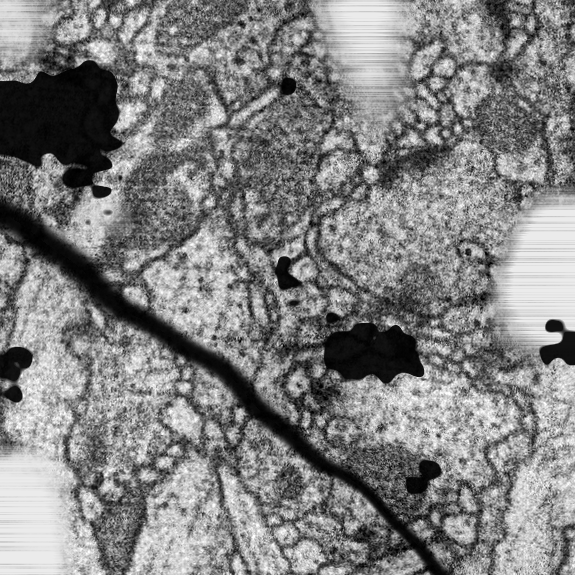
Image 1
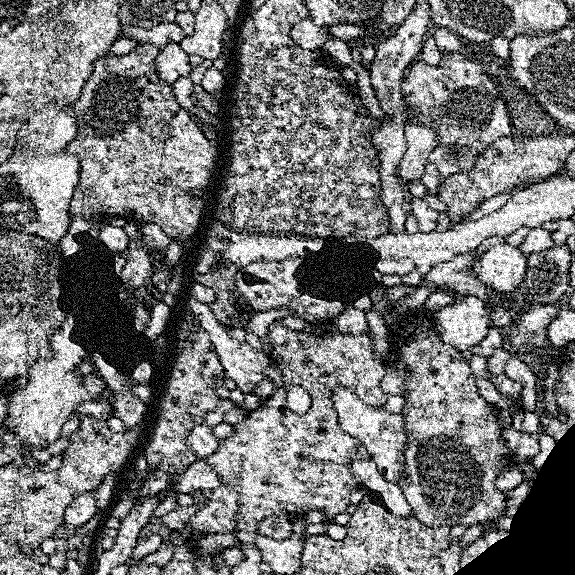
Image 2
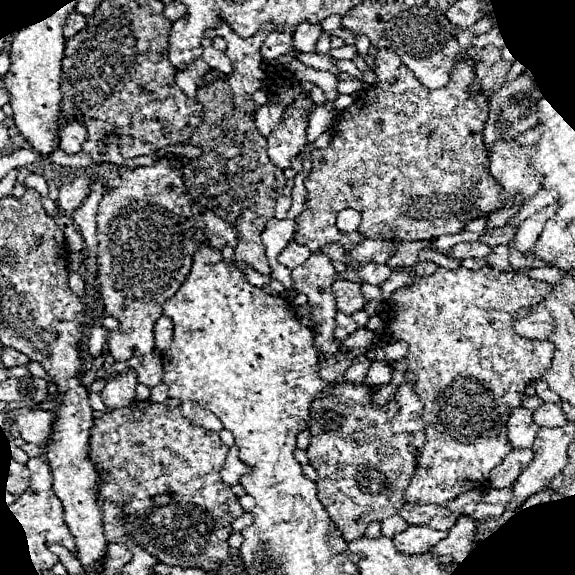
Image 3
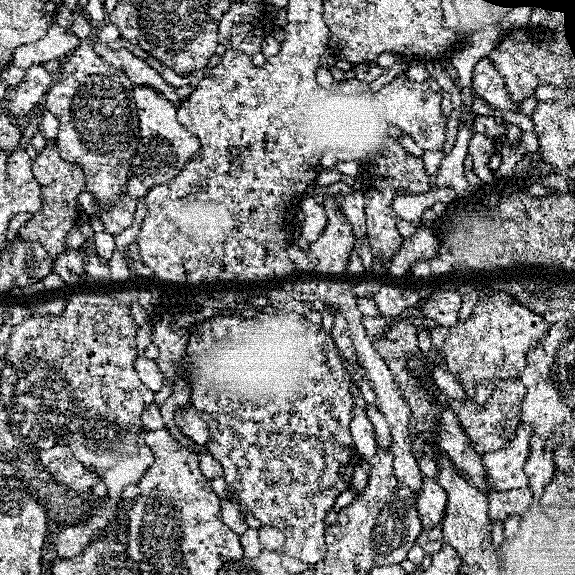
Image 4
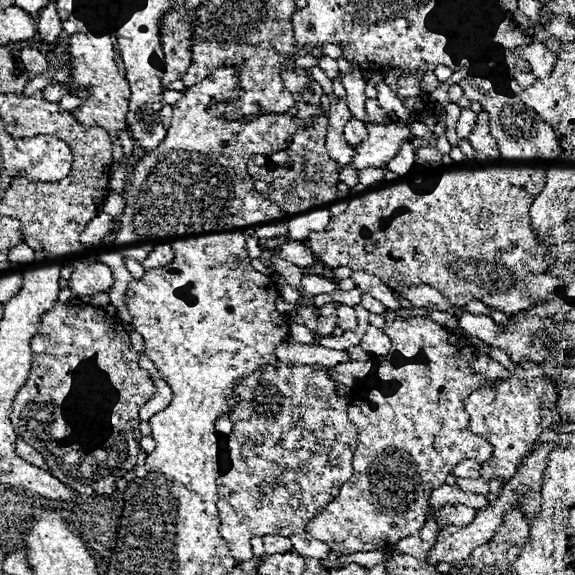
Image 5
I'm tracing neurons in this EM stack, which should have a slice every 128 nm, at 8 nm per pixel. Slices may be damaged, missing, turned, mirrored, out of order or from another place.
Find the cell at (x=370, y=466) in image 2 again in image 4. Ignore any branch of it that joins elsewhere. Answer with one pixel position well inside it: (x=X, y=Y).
(x=140, y=73)

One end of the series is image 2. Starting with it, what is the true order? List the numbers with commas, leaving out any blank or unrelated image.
2, 4, 5, 3, 1

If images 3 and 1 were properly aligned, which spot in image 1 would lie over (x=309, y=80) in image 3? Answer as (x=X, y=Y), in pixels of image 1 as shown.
(x=393, y=116)

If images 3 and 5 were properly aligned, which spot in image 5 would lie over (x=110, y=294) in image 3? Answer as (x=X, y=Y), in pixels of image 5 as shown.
(x=128, y=230)

